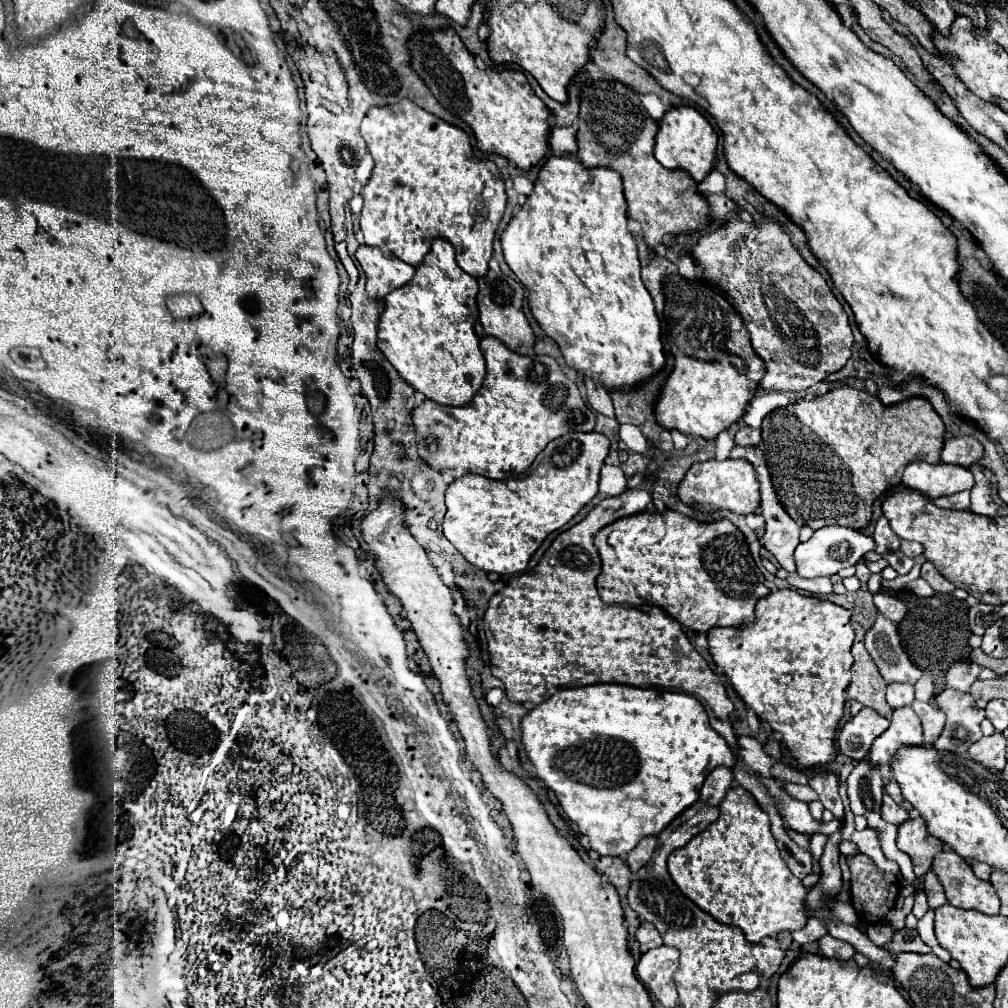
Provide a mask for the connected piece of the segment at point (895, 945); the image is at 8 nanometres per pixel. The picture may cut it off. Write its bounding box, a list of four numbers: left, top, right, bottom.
[885,929,931,955]

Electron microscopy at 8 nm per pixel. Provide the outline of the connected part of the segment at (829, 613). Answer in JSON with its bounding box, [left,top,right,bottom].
[707,589,851,765]

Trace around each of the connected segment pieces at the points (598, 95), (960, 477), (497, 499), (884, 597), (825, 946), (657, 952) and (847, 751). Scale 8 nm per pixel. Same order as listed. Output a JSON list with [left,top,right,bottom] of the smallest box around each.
[[577,79,709,251],[903,461,973,499],[443,433,609,573],[873,593,907,623],[819,935,843,959],[635,945,679,1007],[837,707,889,761]]

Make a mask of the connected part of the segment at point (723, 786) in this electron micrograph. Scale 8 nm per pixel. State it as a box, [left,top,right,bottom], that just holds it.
[701,765,733,805]

